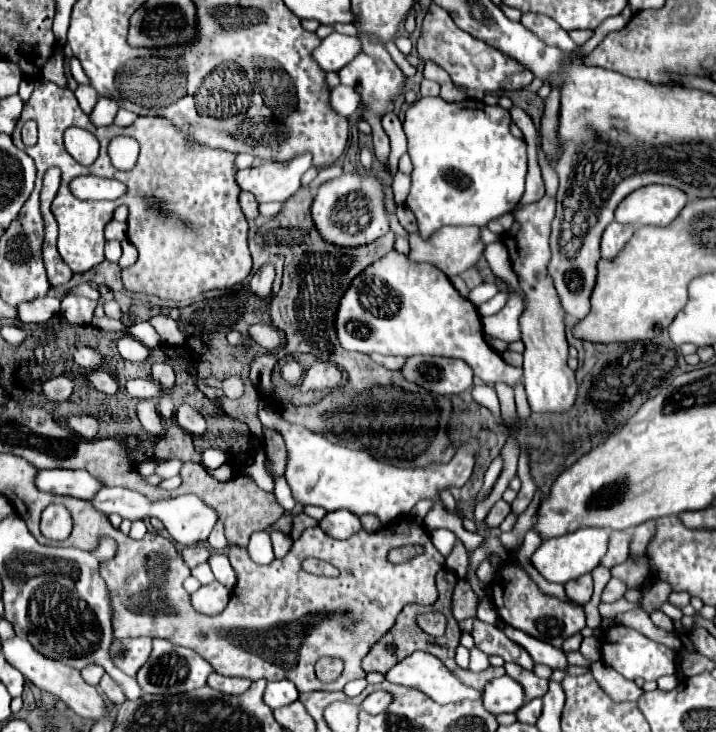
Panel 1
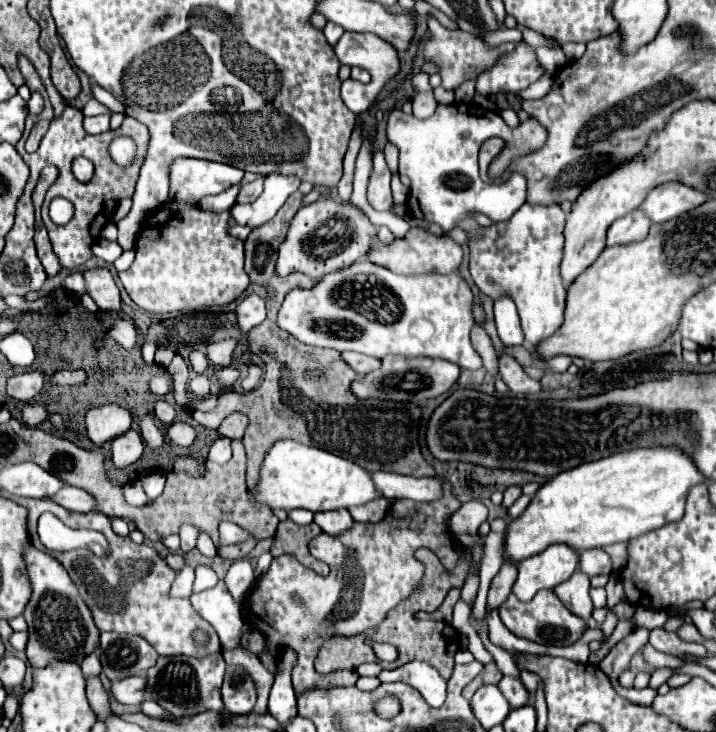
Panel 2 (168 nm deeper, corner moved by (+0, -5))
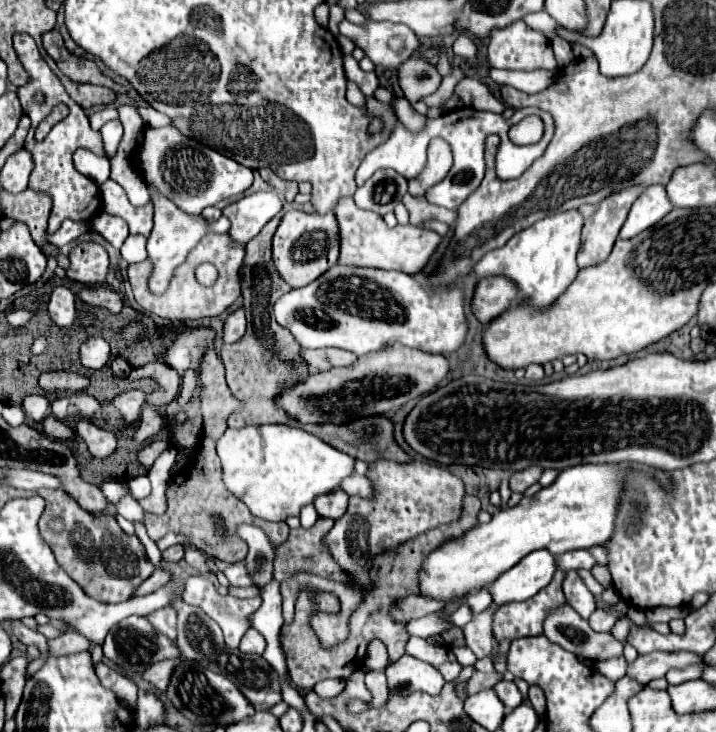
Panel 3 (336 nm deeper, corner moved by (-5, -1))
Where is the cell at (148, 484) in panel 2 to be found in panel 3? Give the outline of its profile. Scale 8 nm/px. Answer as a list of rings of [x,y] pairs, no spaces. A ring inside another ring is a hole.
[[[148,476],[132,478],[128,484],[130,484],[130,488],[132,488],[132,496],[134,496],[136,500],[140,500],[140,498],[144,498],[144,496],[150,494],[150,480],[148,480]]]

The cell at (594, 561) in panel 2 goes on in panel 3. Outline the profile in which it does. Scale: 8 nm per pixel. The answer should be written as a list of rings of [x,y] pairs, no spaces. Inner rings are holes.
[[[574,550],[566,552],[562,558],[558,558],[558,568],[568,572],[568,570],[592,570],[596,566],[596,558],[588,550]]]

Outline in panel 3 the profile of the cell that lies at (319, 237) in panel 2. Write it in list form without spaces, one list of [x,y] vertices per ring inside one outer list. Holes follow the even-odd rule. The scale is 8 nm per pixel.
[[[288,210],[274,234],[272,256],[280,276],[292,288],[300,288],[314,282],[328,268],[332,268],[340,256],[340,228],[336,214],[332,210],[326,214]]]

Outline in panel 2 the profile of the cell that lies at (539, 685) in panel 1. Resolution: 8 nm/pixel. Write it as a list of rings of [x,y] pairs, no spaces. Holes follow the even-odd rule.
[[[503,676],[501,682],[497,684],[501,694],[507,698],[511,708],[521,708],[527,704],[529,700],[529,692],[525,690],[525,686],[521,684],[519,678],[511,678],[511,676]]]

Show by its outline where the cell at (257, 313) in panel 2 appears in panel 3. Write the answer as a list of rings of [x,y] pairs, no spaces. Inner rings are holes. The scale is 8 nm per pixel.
[[[238,308],[236,312],[232,312],[224,324],[224,332],[222,332],[222,340],[232,344],[236,340],[240,340],[240,336],[246,332],[246,310]]]

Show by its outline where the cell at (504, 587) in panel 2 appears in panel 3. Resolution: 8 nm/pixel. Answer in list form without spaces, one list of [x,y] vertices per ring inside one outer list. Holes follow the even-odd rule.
[[[490,604],[482,614],[474,616],[462,630],[464,630],[464,640],[466,646],[478,656],[490,656],[492,652],[492,638],[490,638],[490,630],[492,630],[492,618],[494,612],[498,610],[498,604]]]

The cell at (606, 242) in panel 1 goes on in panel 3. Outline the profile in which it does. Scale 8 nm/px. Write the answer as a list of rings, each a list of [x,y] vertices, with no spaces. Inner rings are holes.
[[[652,184],[650,188],[646,188],[646,194],[642,194],[632,204],[628,220],[620,230],[620,238],[628,240],[638,236],[640,232],[660,222],[670,210],[672,210],[672,204],[666,200],[666,188],[662,184]]]

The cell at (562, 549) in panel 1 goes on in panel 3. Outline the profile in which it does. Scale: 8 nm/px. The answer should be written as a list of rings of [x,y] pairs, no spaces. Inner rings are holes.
[[[536,550],[522,558],[514,568],[498,576],[488,590],[500,606],[516,600],[528,600],[550,584],[556,570],[556,556],[548,550]]]

